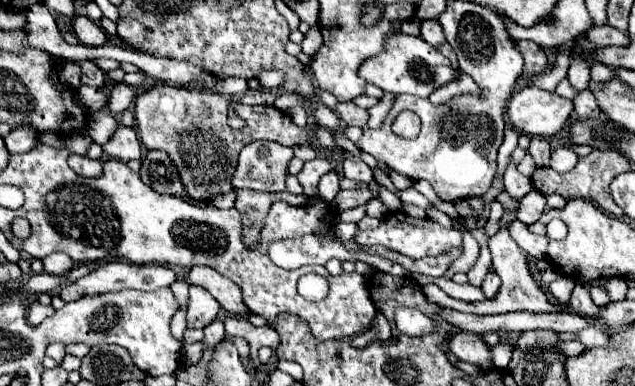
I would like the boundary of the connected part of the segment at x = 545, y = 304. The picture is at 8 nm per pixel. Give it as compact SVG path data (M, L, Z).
M499 229L491 239L489 239L489 249L493 255L493 267L497 273L503 273L503 285L499 289L499 293L493 299L481 301L481 303L465 303L465 301L457 301L451 299L447 293L443 293L439 287L435 285L427 285L423 287L423 293L427 295L427 299L439 307L449 307L455 311L463 311L463 313L475 313L475 315L495 315L495 313L511 313L511 311L529 311L529 313L547 313L551 311L551 303L547 299L547 293L541 289L541 285L533 279L529 265L527 265L527 255L525 251L511 239L507 229Z

